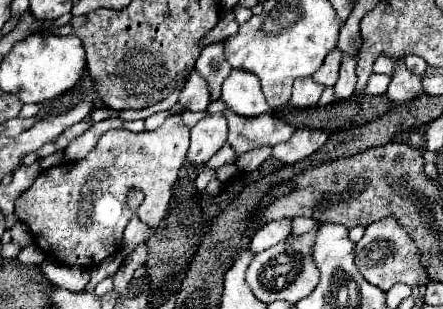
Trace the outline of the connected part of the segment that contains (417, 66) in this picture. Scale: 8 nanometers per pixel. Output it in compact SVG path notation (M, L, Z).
M407 55L403 61L405 61L405 67L407 67L411 73L415 73L415 75L423 75L425 69L427 69L425 59L421 59L421 57L417 57L417 55Z

